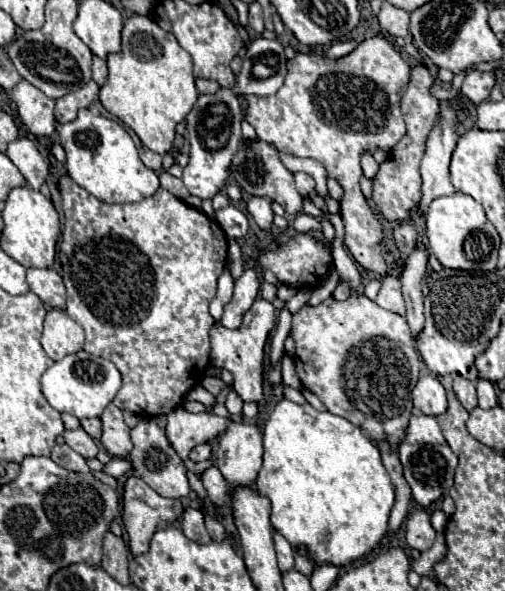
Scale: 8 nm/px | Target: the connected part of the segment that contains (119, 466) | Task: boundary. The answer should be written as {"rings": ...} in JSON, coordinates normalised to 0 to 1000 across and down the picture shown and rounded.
{"rings":[[[218,778],[206,792],[202,792],[202,799],[206,802],[214,802],[214,805],[226,805],[226,809],[234,809],[234,805],[242,805],[246,799],[253,799],[261,788],[257,788],[257,782],[250,782],[250,778]]]}

